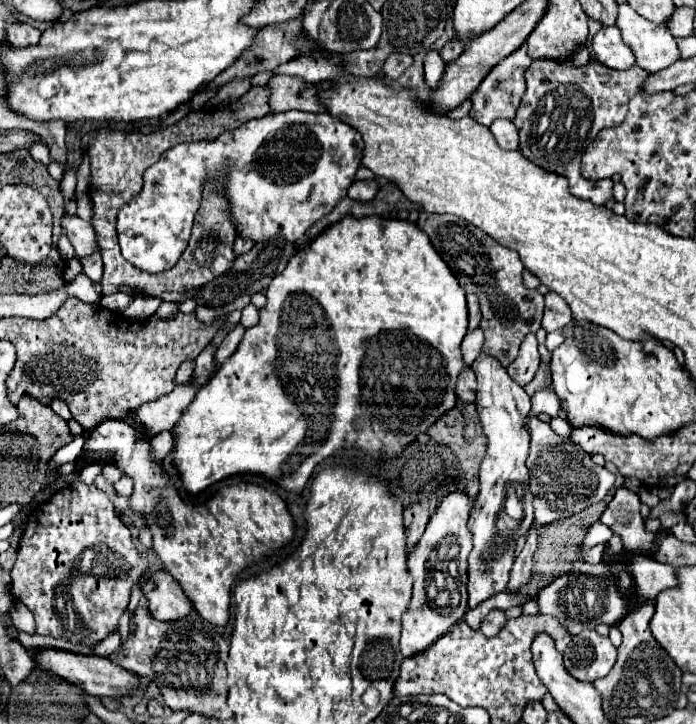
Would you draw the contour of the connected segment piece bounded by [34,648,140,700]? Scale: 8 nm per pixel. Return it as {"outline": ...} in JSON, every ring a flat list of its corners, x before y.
{"outline":[[48,648,48,650,40,650,40,652,34,656,34,660,36,660,42,668,46,668,46,670,58,674,58,676,62,676,62,678,68,680,70,684,82,688,86,694,98,696,98,698,106,698,106,696,108,696,108,698,120,700,120,698,124,698,124,696,130,696,130,694,140,686,140,676,136,676,136,674,124,670,122,666,110,662,108,658,84,656,84,654,74,654,74,652,64,652,64,650,52,650,52,648]]}

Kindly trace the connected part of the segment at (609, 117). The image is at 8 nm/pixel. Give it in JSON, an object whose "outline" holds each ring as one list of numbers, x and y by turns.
{"outline":[[534,60,532,66,526,70,526,94,522,98,522,104,518,108,518,114,514,118,514,124,520,132,520,152,540,168,560,174,568,180,570,192,582,200,590,200,592,204,606,204,612,198,612,180,586,180,580,174,580,158,586,150,586,146,600,134,604,128,614,128,624,122,628,112,628,102,634,94,640,92,642,82,646,80,646,72,638,66,632,66,630,70,610,70,602,66,600,62,590,62,584,68,576,68,570,60,556,62,556,60]]}

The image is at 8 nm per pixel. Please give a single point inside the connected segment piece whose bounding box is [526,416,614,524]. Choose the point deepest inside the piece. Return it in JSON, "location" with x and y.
{"location":[563,478]}

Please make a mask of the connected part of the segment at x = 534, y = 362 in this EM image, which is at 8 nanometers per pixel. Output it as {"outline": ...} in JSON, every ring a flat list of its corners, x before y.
{"outline":[[528,334,520,346,518,358,506,370,510,378,514,378,514,382,518,382,520,386,526,386,538,372,538,366,540,366,540,354,538,354,536,336]]}

